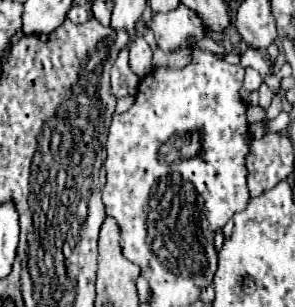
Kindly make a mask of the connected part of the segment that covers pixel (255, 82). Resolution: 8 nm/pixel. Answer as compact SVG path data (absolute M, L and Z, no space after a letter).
M245 68L245 78L243 78L241 92L239 92L239 94L243 94L243 100L245 100L253 90L257 90L257 88L261 86L261 82L263 82L263 78L261 78L261 74L259 74L257 70Z

